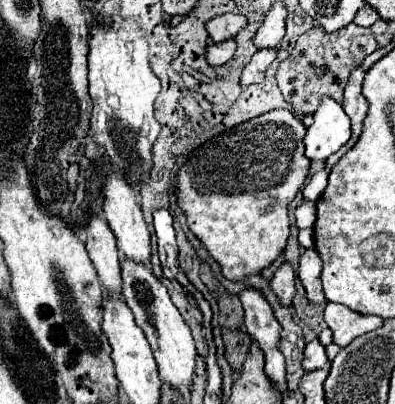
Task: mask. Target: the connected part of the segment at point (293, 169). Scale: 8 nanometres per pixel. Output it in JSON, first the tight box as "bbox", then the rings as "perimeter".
{"bbox":[176,109,310,281],"perimeter":[[[274,109],[210,139],[180,167],[176,177],[178,205],[188,217],[190,231],[220,263],[226,279],[240,281],[250,273],[260,273],[286,247],[290,235],[288,205],[310,173],[310,161],[304,157],[304,135],[306,127],[298,117],[294,117],[292,111]]]}

